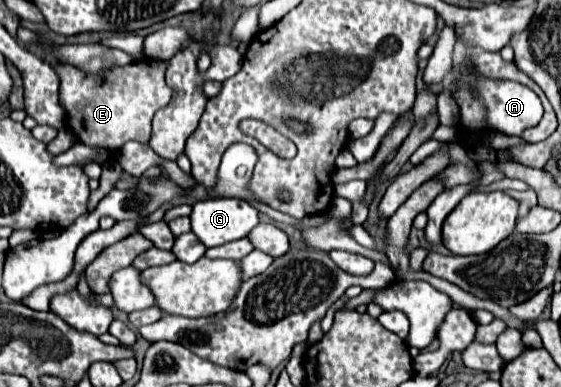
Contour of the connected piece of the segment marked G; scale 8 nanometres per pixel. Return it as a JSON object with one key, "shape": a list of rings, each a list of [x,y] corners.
{"shape":[[[207,199],[193,205],[191,231],[207,247],[243,239],[259,223],[259,211],[243,199]]]}

